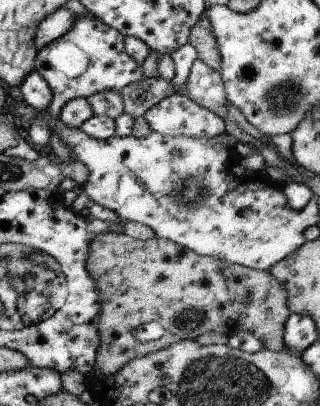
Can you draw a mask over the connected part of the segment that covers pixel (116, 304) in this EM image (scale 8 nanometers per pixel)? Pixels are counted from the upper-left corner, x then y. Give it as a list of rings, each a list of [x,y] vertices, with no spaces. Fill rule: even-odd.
[[[106,232],[92,238],[86,258],[86,271],[92,276],[101,297],[97,317],[101,342],[97,349],[96,369],[109,377],[131,359],[182,340],[196,340],[210,332],[233,336],[239,331],[248,330],[263,339],[264,349],[288,352],[283,342],[284,326],[290,316],[287,295],[281,283],[268,272],[231,264],[215,257],[201,256],[166,238],[155,236],[152,241],[142,242],[124,232]],[[152,321],[164,327],[164,334],[151,342],[140,342],[140,325]]]

